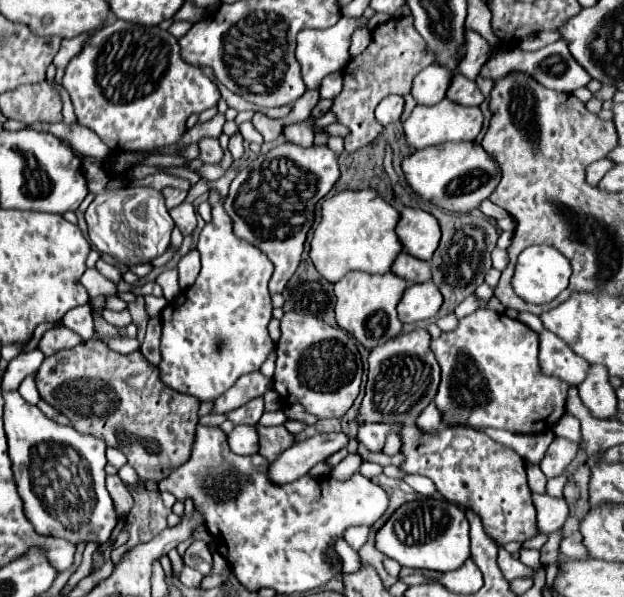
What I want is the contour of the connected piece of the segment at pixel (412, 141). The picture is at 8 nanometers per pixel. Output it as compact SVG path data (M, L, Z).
M442 99L434 107L416 105L412 115L404 123L404 135L406 135L408 145L412 145L414 149L432 147L444 141L474 141L482 129L482 121L484 121L484 115L480 107L462 107L458 103Z

